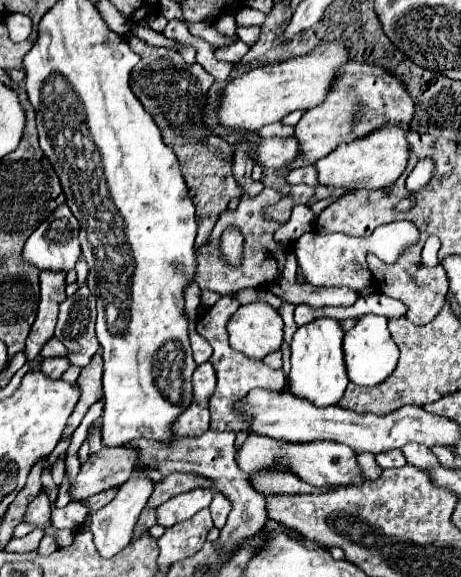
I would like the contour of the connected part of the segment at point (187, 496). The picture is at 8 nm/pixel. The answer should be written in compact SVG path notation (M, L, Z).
M194 488L180 496L170 498L162 506L158 506L158 524L164 528L170 528L172 524L184 522L202 508L208 508L212 504L212 490L208 488Z

